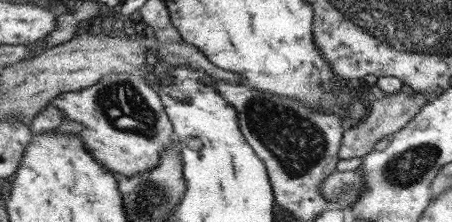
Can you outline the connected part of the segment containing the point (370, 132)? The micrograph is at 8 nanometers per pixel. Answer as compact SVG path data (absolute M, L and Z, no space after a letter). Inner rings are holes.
M401 90L388 94L387 98L373 99L370 102L370 113L366 121L356 125L356 127L347 128L345 139L342 140L341 152L338 154L339 160L352 159L352 157L364 157L372 152L374 144L387 135L400 131L408 122L420 111L421 107L428 101L436 97L435 93L425 95L425 93L413 93L406 95Z

